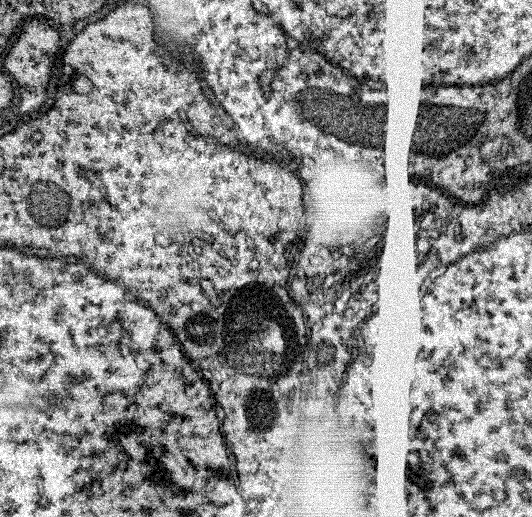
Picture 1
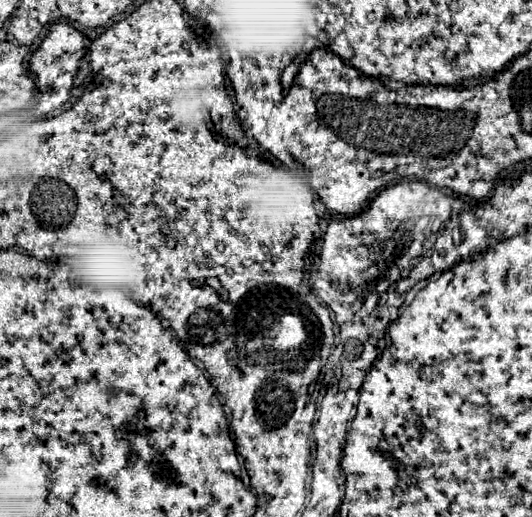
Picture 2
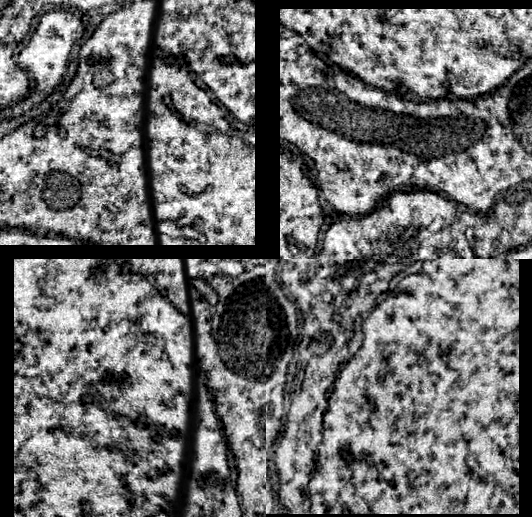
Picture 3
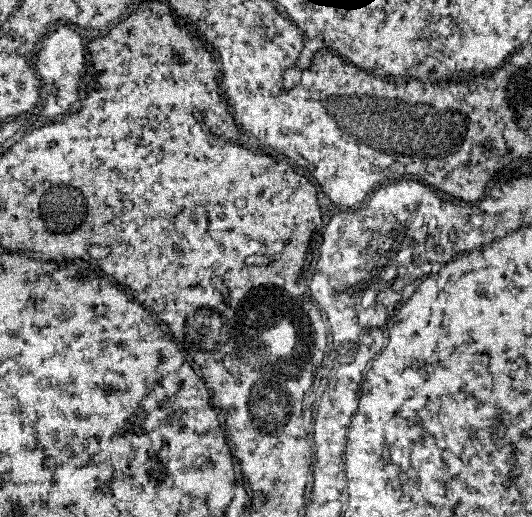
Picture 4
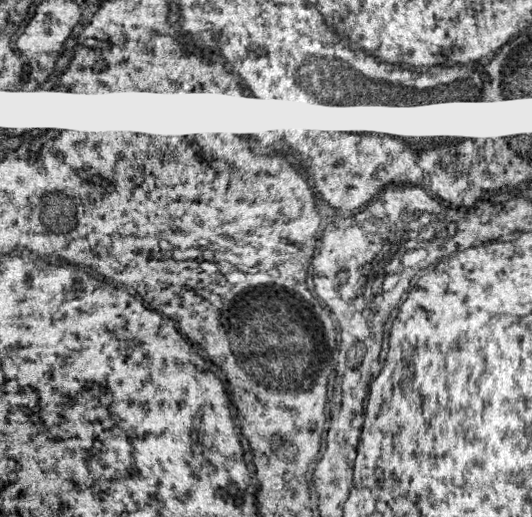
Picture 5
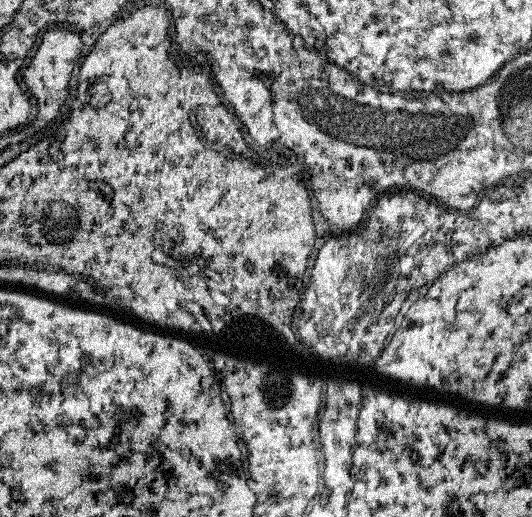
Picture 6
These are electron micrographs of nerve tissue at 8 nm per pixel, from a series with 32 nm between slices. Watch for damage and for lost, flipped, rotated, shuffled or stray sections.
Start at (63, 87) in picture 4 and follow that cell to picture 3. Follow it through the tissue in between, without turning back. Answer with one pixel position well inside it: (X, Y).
(46, 56)

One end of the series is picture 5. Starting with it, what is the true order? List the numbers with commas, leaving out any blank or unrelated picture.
5, 3, 6, 1, 2, 4

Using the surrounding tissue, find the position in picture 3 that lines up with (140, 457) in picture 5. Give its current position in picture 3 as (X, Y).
(171, 454)

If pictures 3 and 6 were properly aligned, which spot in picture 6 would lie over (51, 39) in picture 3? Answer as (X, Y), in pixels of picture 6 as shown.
(52, 57)

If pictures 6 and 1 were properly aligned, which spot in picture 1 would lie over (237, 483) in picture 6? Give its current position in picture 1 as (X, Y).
(227, 489)

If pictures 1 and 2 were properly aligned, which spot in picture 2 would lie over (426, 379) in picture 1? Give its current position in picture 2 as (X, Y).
(410, 381)

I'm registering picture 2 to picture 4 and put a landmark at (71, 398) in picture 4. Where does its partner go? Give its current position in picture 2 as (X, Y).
(72, 398)

